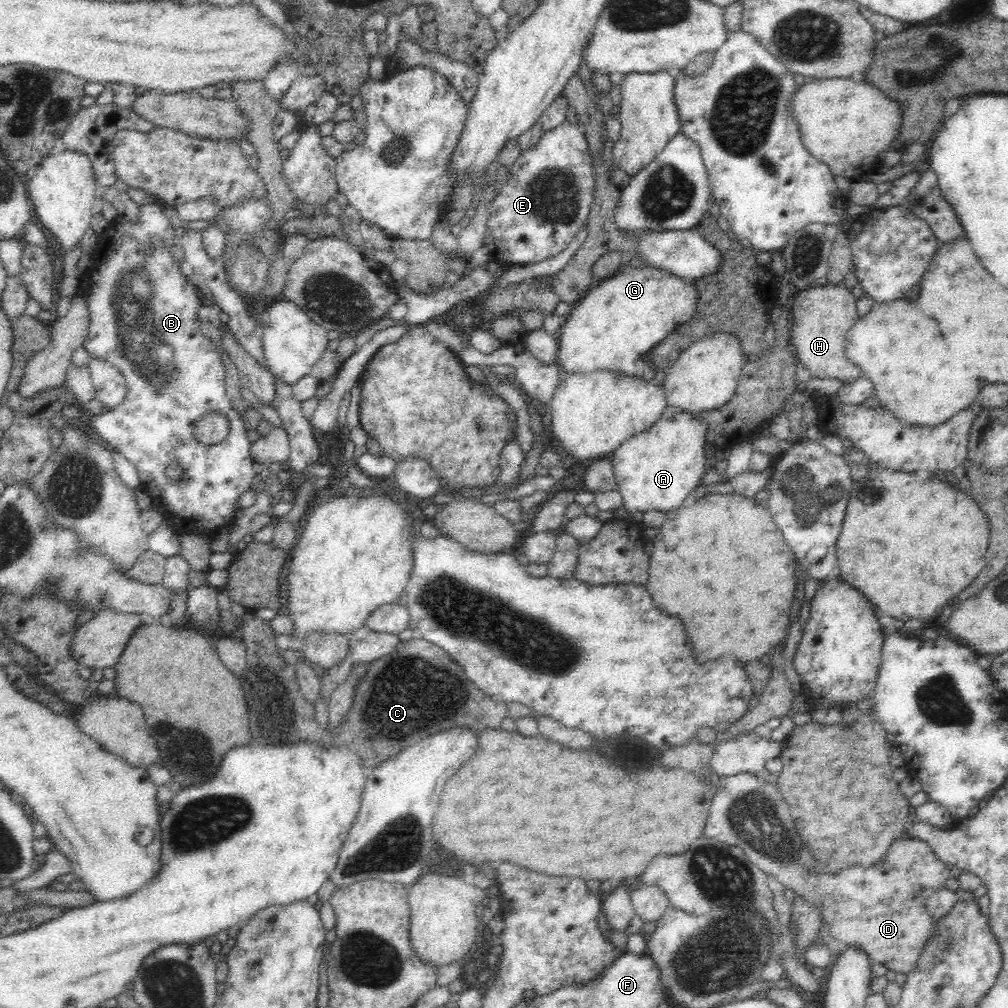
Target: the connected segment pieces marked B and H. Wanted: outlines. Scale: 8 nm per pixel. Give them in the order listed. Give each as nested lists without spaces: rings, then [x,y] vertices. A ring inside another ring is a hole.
[[[138,204],[138,211],[140,214],[131,220],[126,215],[117,215],[109,224],[103,228],[103,232],[99,236],[100,246],[96,249],[95,253],[91,256],[91,265],[89,270],[81,274],[80,286],[78,287],[78,293],[84,295],[79,296],[85,300],[87,305],[90,322],[88,322],[88,335],[84,340],[82,348],[86,350],[88,359],[102,359],[108,361],[112,366],[116,367],[120,374],[124,377],[127,384],[127,398],[122,404],[121,408],[116,410],[110,410],[100,415],[85,416],[74,406],[64,406],[59,412],[58,416],[64,417],[64,426],[72,425],[72,427],[84,427],[84,429],[96,433],[100,440],[110,450],[116,450],[118,454],[126,458],[128,462],[132,463],[138,472],[138,476],[141,482],[141,488],[151,496],[152,508],[157,510],[164,521],[168,522],[177,534],[198,534],[204,535],[206,538],[211,538],[216,534],[223,526],[230,525],[236,520],[236,512],[240,509],[238,499],[241,494],[244,494],[250,489],[252,479],[256,475],[252,469],[252,465],[255,463],[251,457],[251,442],[248,437],[248,430],[244,427],[244,420],[238,414],[229,398],[226,395],[226,389],[224,388],[224,380],[226,380],[226,367],[223,363],[223,356],[225,352],[222,348],[216,346],[216,343],[210,338],[207,338],[203,334],[203,330],[199,328],[198,312],[202,307],[202,300],[198,298],[198,292],[196,288],[192,287],[188,277],[183,275],[181,271],[181,264],[171,255],[171,248],[178,242],[179,235],[178,228],[174,227],[168,221],[166,215],[164,215],[163,204],[144,205]],[[206,414],[225,414],[228,423],[230,423],[230,430],[228,436],[224,440],[220,440],[218,444],[202,444],[196,440],[194,436],[195,422],[202,420]],[[171,462],[175,462],[177,466],[182,470],[182,476],[178,479],[171,479],[166,475],[166,469]]]
[[[844,284],[808,287],[806,290],[798,291],[791,299],[790,308],[790,346],[797,362],[809,371],[810,378],[832,378],[841,384],[848,384],[862,376],[860,367],[853,365],[844,354],[848,332],[858,320],[857,303]]]

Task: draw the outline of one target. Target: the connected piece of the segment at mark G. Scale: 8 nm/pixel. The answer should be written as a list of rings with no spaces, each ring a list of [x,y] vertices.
[[[654,268],[618,271],[617,274],[597,282],[584,298],[572,304],[572,312],[565,316],[558,337],[556,364],[562,373],[568,375],[586,376],[592,371],[610,371],[632,379],[652,381],[654,369],[644,361],[644,356],[648,356],[648,352],[658,346],[677,326],[692,318],[697,301],[695,287],[688,280],[671,276],[668,272]]]

